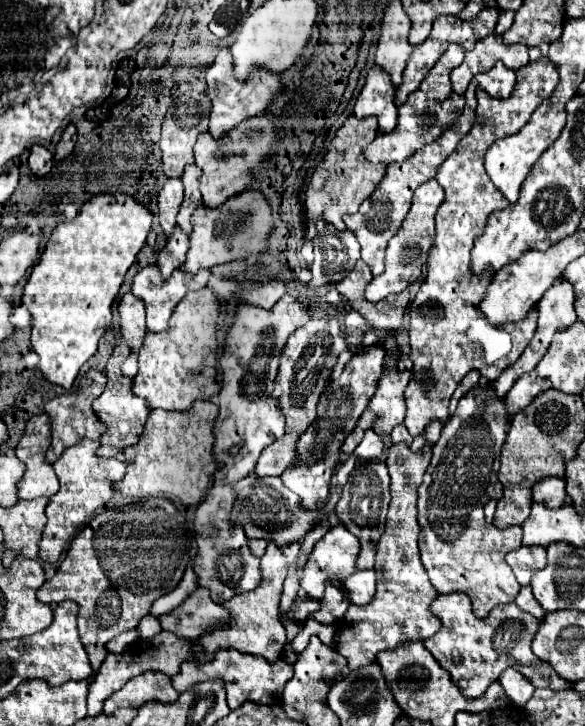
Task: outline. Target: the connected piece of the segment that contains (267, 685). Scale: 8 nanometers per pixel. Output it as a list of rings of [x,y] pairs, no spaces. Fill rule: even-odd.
[[[225,648],[225,650],[217,650],[213,660],[203,662],[203,664],[195,662],[195,660],[183,662],[179,674],[171,676],[171,684],[181,694],[181,692],[191,690],[191,686],[195,686],[203,680],[223,680],[223,688],[227,692],[227,704],[231,710],[237,710],[243,702],[279,704],[281,696],[283,696],[283,678],[293,678],[293,666],[285,664],[283,660],[269,664],[269,662],[265,662],[265,658],[241,654],[237,650]]]

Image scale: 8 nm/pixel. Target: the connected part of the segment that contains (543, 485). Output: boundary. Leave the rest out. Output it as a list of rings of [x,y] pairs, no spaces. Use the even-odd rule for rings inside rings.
[[[543,478],[533,486],[533,502],[541,502],[547,508],[563,506],[565,498],[565,480],[559,478]]]

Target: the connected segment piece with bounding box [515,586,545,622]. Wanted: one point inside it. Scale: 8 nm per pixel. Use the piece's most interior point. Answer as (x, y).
(525, 601)

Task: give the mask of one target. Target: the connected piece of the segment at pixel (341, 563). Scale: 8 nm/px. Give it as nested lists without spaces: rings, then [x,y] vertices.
[[[343,524],[329,528],[329,532],[313,546],[313,552],[309,554],[309,560],[303,568],[303,574],[301,574],[303,592],[313,598],[323,598],[327,582],[333,586],[339,586],[343,590],[347,576],[351,576],[355,572],[357,556],[359,556],[359,540]]]

